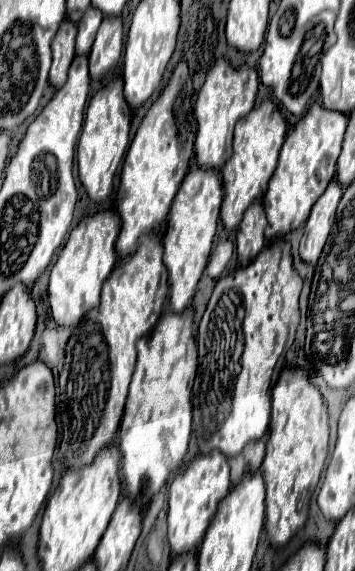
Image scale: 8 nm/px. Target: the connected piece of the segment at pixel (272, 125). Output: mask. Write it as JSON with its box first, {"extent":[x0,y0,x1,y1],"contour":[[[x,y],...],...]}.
{"extent":[221,101,287,231],"contour":[[[263,101],[259,107],[251,109],[251,113],[239,121],[235,127],[235,139],[233,139],[233,155],[223,167],[223,205],[221,205],[221,219],[227,231],[233,231],[239,227],[245,209],[253,203],[263,199],[267,191],[267,183],[277,167],[277,157],[281,151],[281,145],[285,141],[287,123],[283,115],[279,113],[277,105],[271,101]]]}

